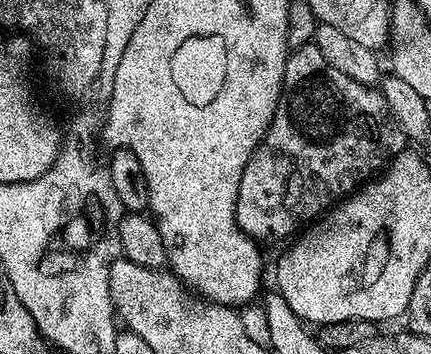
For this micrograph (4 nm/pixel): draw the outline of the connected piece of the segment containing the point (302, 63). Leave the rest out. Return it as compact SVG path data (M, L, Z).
M314 43L304 44L289 51L274 118L268 133L260 139L260 145L242 170L236 199L236 225L257 242L287 241L301 226L315 221L337 202L357 191L369 177L391 164L392 159L405 148L402 130L390 114L383 94L375 87L359 84L334 69Z

